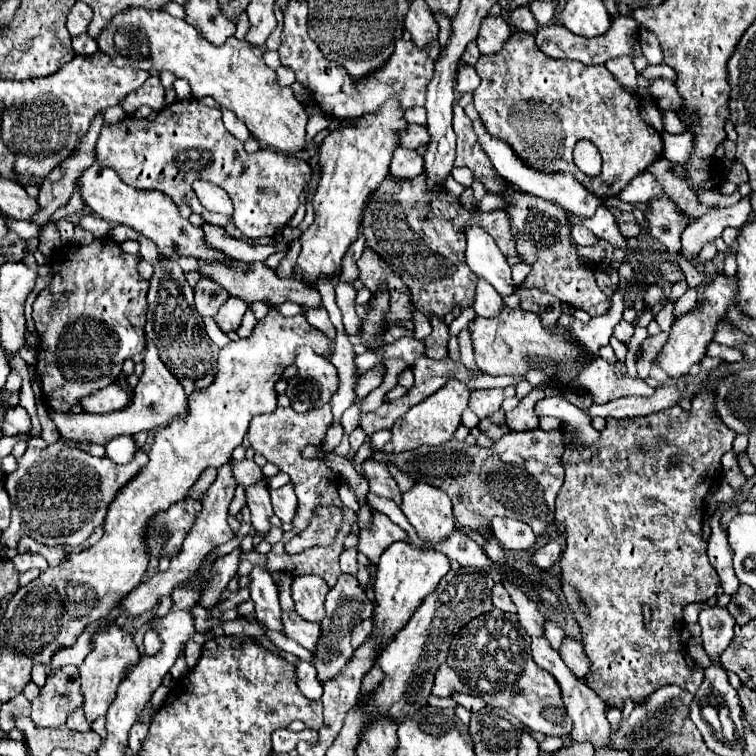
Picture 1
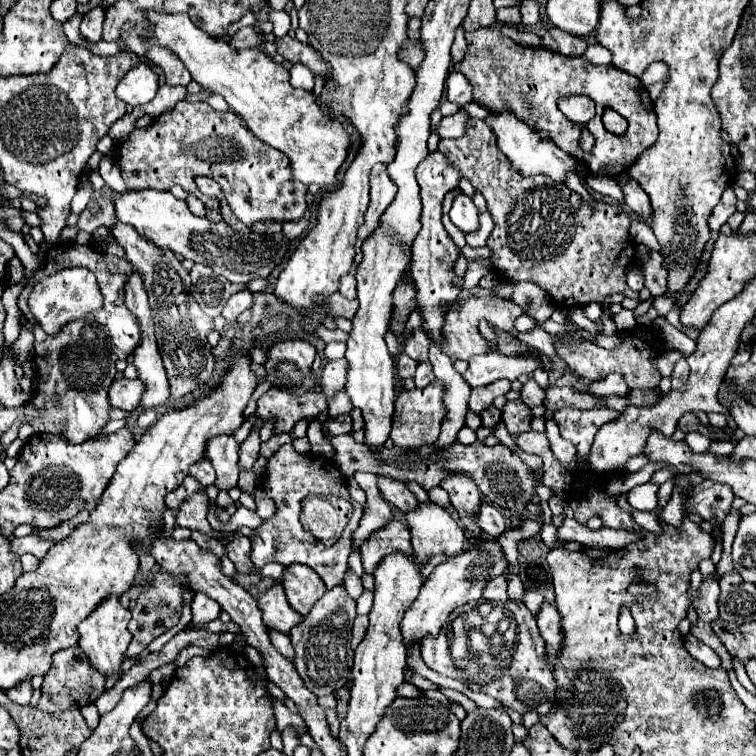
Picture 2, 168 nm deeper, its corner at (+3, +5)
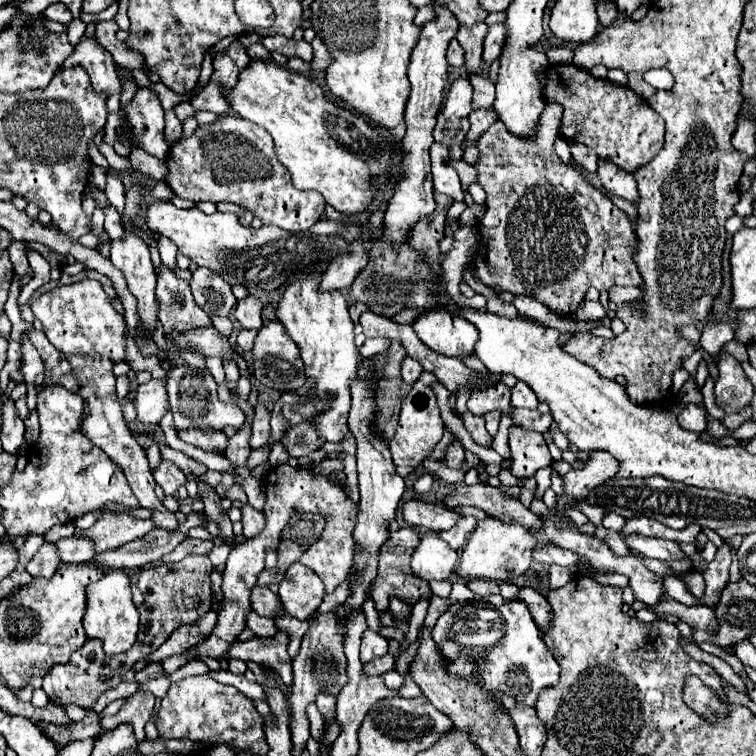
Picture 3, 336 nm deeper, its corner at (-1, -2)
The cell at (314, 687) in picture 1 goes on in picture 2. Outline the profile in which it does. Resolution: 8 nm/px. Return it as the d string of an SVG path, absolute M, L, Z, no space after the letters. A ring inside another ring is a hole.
M269 629L269 639L273 641L273 647L283 655L287 657L289 661L293 661L293 647L291 647L291 641L285 633L277 631L277 629Z

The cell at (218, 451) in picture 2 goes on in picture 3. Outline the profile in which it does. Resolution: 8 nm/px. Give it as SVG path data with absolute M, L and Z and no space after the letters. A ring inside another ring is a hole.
M179 430L179 438L205 452L225 454L227 450L227 436L221 430Z

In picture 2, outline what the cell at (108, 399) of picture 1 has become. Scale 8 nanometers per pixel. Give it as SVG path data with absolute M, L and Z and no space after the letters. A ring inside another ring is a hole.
M115 379L109 389L109 401L113 407L119 409L137 409L137 401L141 401L141 393L145 391L145 385L141 385L141 379Z

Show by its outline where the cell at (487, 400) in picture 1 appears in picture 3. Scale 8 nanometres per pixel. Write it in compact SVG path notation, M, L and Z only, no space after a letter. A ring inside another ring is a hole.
M495 384L493 388L473 392L467 400L467 408L475 416L483 416L491 410L509 410L511 408L511 388L501 384Z

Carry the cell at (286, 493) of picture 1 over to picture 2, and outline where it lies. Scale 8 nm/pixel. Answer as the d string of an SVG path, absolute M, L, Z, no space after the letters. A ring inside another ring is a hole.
M255 489L253 491L253 499L255 499L255 503L257 503L257 515L261 517L261 519L269 519L269 517L273 517L275 515L275 505L273 505L273 501L269 501L269 497L261 491L261 489Z

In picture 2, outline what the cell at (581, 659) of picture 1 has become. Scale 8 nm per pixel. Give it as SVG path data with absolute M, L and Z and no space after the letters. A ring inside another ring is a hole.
M547 601L541 605L539 613L537 613L537 625L541 631L541 637L545 639L549 651L559 651L561 649L561 617L557 613L557 609L553 605L549 605Z

